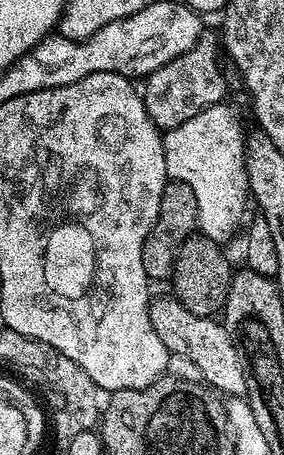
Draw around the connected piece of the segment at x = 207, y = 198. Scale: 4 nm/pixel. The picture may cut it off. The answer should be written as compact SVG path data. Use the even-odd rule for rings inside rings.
M218 104L207 108L199 116L191 116L191 120L179 124L164 135L168 177L174 182L187 184L187 188L195 192L195 204L199 204L197 225L200 233L220 244L227 243L228 238L236 232L241 217L243 217L242 222L246 217L245 198L247 202L250 192L245 167L245 136L246 131L241 130L241 122L229 104Z

